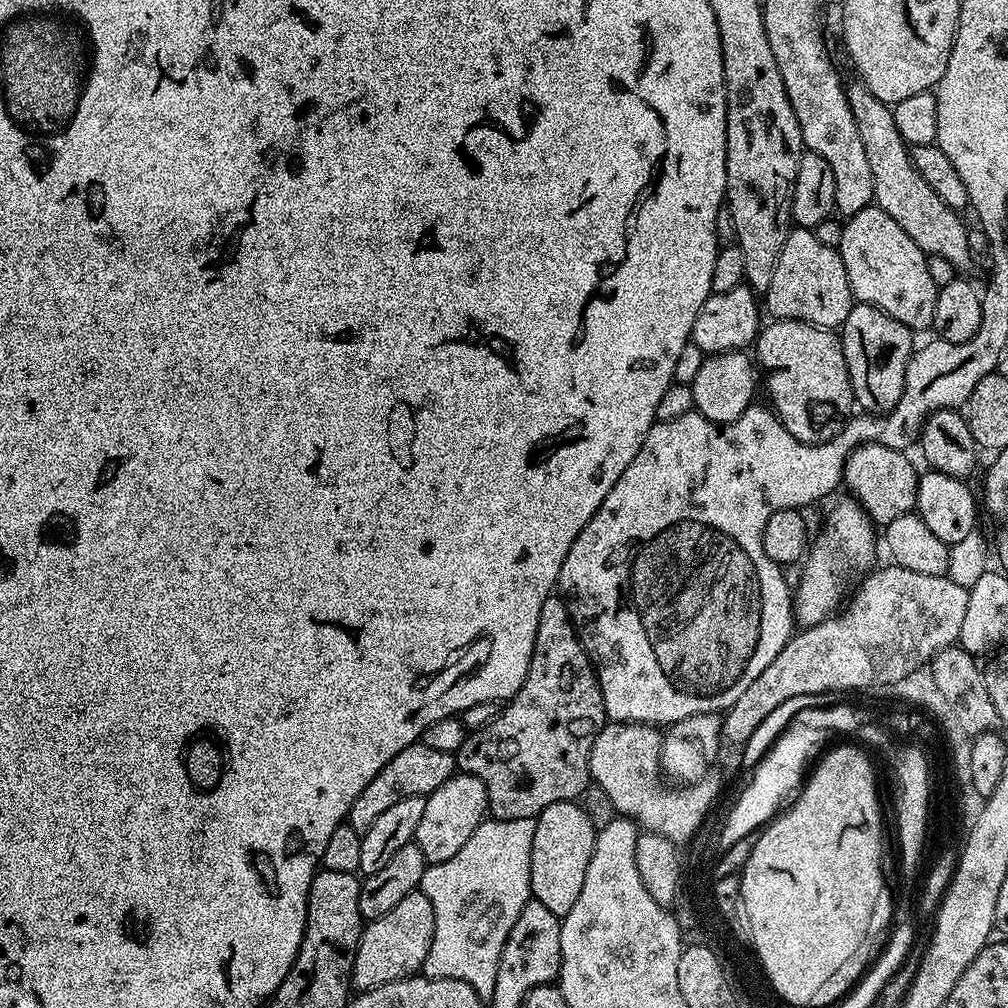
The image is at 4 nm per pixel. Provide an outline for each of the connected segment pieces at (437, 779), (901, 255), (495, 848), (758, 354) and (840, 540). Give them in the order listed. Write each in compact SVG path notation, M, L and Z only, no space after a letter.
M422 742L406 746L406 750L394 754L394 758L390 758L390 762L386 762L386 766L382 766L382 770L374 774L374 782L370 782L370 786L366 786L366 790L362 790L358 798L354 798L354 806L350 806L346 823L355 832L363 834L366 830L370 830L370 826L374 826L375 820L389 806L394 806L394 802L402 802L402 798L429 796L431 792L438 790L438 786L442 786L442 782L449 780L457 768L453 753L433 750Z
M869 206L858 210L858 214L847 217L838 251L846 266L846 278L850 282L852 295L859 303L869 304L890 314L890 318L902 322L907 328L932 328L938 289L934 278L930 278L928 256L916 245L914 238L910 238L910 234L906 234L906 230L902 230L902 226L898 226L898 222L894 222L894 218L886 214L886 210Z
M486 818L478 826L478 830L470 834L466 846L462 846L462 850L458 850L454 858L446 858L446 862L428 864L425 867L419 891L424 892L426 898L430 898L430 906L434 906L434 942L430 942L430 954L426 954L423 975L466 982L466 986L474 986L481 1000L491 1000L494 984L498 982L498 962L502 958L506 938L510 938L510 930L514 930L518 914L522 914L528 901L533 899L530 854L534 846L535 829L536 821L533 818Z
M773 319L768 323L761 327L754 341L754 360L762 373L763 387L764 384L768 387L768 396L773 404L771 407L780 423L791 436L804 444L821 444L834 438L844 429L854 412L852 383L839 335L833 329L819 328L817 324L807 324L801 320Z
M851 498L838 501L824 520L820 541L817 544L815 541L814 547L803 561L804 573L800 576L800 585L797 588L795 585L794 588L795 623L813 628L815 624L829 619L837 611L836 603L840 599L845 599L844 587L847 586L848 579L855 572L864 574L873 567L872 559L876 556L876 544L878 548L877 529L870 517L864 513L863 506Z

